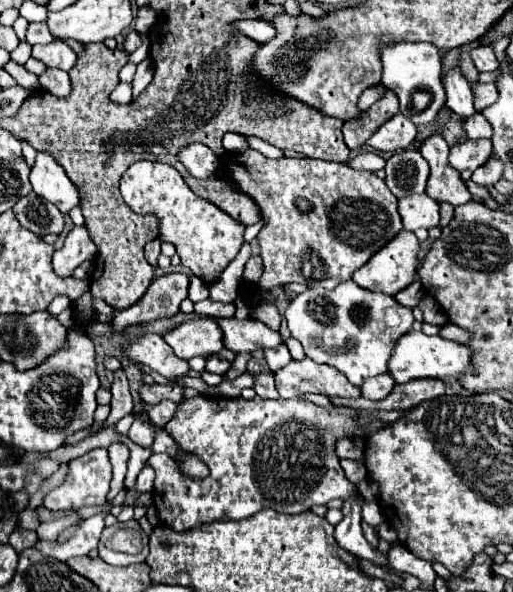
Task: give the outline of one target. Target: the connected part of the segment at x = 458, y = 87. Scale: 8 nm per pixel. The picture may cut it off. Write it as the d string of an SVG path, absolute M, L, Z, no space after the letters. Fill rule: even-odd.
M457 67L449 69L445 73L443 85L445 85L445 91L447 91L445 107L451 109L457 117L471 117L475 113L473 93L471 93L471 87L469 87L467 79L461 75L461 71Z

